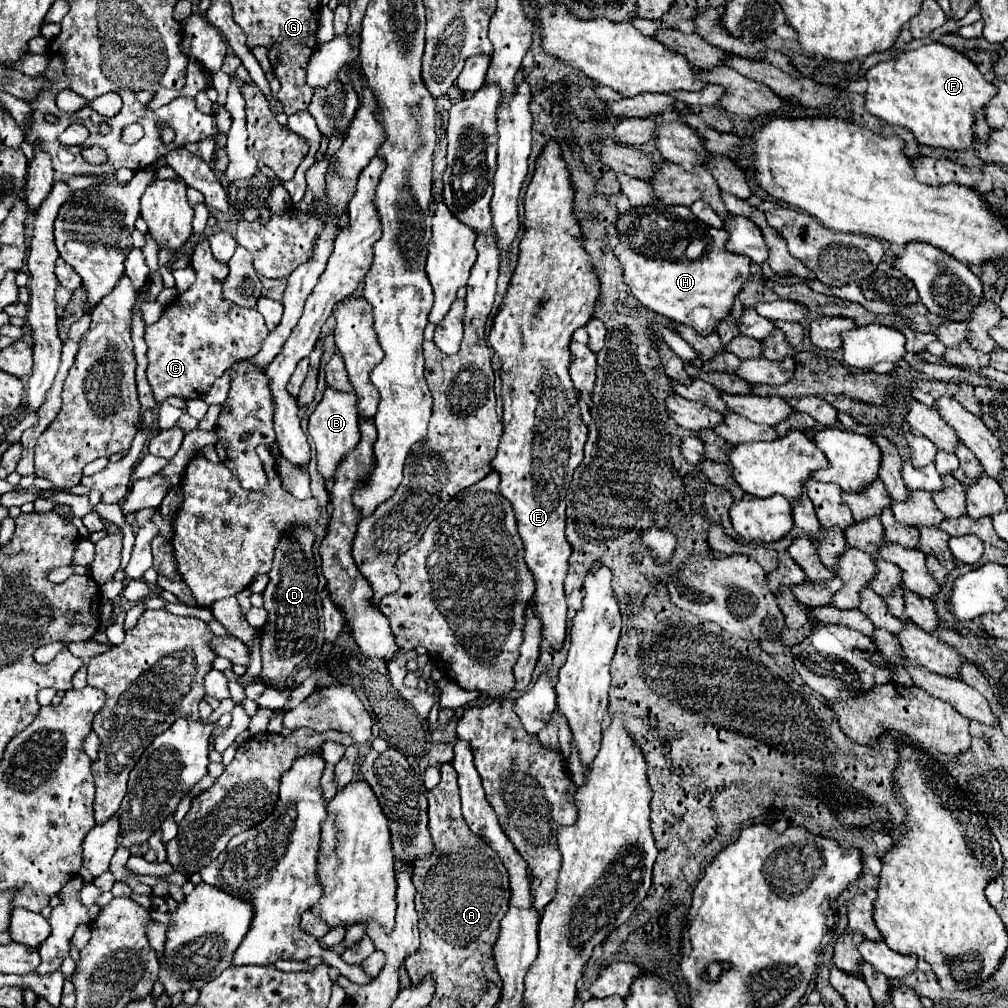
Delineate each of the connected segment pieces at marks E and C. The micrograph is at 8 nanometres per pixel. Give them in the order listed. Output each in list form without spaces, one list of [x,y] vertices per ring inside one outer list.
[[[549,141],[537,159],[533,179],[525,191],[525,221],[519,243],[519,261],[511,277],[511,287],[495,315],[489,343],[501,357],[501,399],[503,399],[503,435],[491,469],[499,473],[499,493],[511,501],[517,517],[517,531],[525,545],[525,563],[535,579],[535,595],[531,601],[533,613],[541,621],[541,637],[559,651],[567,627],[567,603],[563,593],[563,579],[569,569],[571,545],[565,539],[565,493],[571,485],[571,475],[583,459],[583,445],[587,441],[587,427],[581,421],[577,393],[569,377],[569,343],[575,329],[587,325],[593,315],[593,305],[599,295],[599,279],[593,273],[591,257],[583,249],[579,223],[573,215],[573,189],[569,169],[561,159],[557,141]]]
[[[209,241],[197,243],[191,261],[197,281],[173,303],[169,303],[155,325],[145,329],[147,341],[147,381],[161,403],[171,395],[195,399],[205,395],[213,381],[225,373],[231,363],[251,359],[259,353],[263,339],[269,335],[265,319],[255,309],[245,309],[221,297],[223,281],[229,273],[227,265],[213,259]]]

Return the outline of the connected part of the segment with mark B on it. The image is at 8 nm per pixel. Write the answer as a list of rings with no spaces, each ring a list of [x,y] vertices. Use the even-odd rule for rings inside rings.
[[[325,389],[323,399],[317,403],[315,411],[309,415],[309,435],[315,441],[317,449],[317,469],[327,485],[331,485],[335,469],[345,453],[357,447],[359,443],[359,413],[357,413],[357,397],[353,393],[341,393],[337,389]]]

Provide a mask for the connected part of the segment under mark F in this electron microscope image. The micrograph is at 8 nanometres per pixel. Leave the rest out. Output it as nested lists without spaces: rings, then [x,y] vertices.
[[[927,43],[919,49],[897,49],[889,61],[881,61],[871,67],[865,75],[867,91],[865,91],[865,109],[891,123],[901,125],[913,131],[915,139],[921,145],[929,147],[945,147],[945,149],[967,149],[973,145],[973,111],[981,111],[989,99],[997,93],[995,85],[985,81],[979,69],[959,51],[943,45],[943,43]]]

